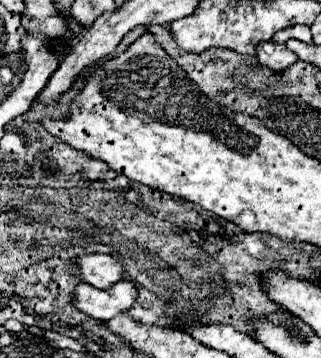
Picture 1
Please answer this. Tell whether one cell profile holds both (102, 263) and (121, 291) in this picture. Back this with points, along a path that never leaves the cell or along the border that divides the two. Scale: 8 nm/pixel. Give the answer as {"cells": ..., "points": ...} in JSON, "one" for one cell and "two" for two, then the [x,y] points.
{"cells":"two","points":[[81,281],[90,284],[94,288],[106,289],[112,286],[112,284],[127,278]]}

